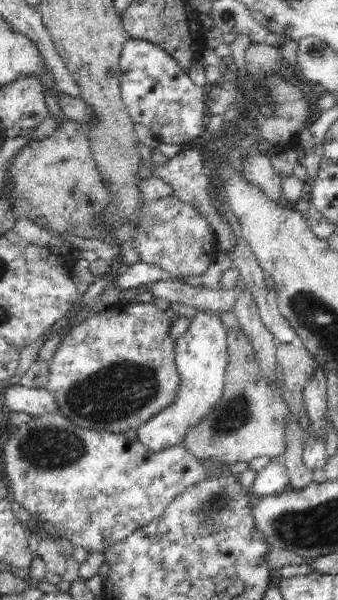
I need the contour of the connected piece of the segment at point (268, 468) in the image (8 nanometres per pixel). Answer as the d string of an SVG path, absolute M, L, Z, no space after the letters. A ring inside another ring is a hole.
M271 458L270 462L257 472L257 478L250 490L255 497L279 495L290 490L290 478L284 462Z

